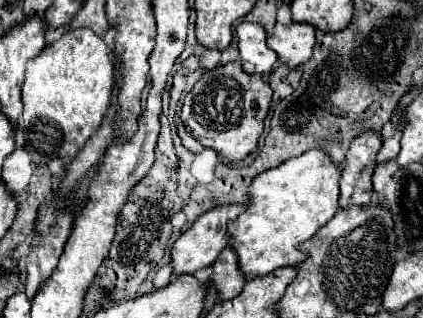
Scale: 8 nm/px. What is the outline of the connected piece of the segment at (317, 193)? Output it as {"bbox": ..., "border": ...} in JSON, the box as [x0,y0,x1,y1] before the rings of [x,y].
{"bbox":[228,150,340,278],"border":[[[308,150],[300,156],[288,158],[276,168],[258,174],[248,188],[248,208],[236,218],[234,224],[232,222],[228,224],[228,236],[230,236],[228,244],[238,256],[240,272],[246,278],[256,278],[270,274],[276,268],[296,266],[298,262],[302,262],[302,252],[298,250],[298,246],[310,240],[338,212],[338,194],[340,194],[338,180],[340,180],[340,166],[334,166],[322,150]]]}

